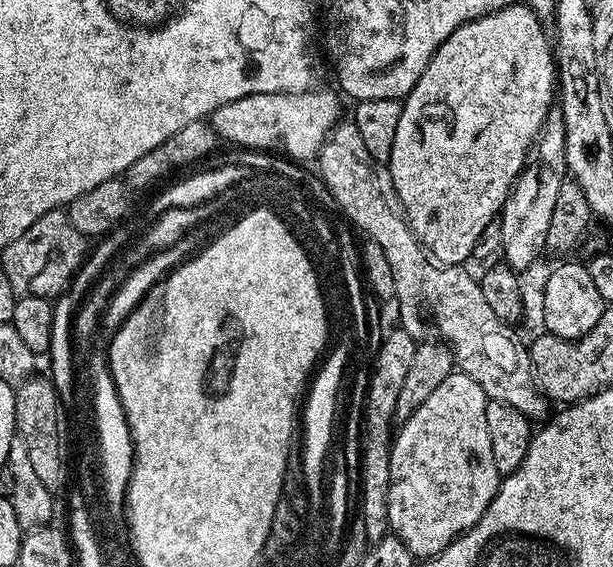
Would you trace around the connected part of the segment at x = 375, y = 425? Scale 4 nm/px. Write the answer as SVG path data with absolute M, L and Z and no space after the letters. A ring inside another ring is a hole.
M401 327L381 338L382 346L372 357L372 368L369 370L369 384L366 387L364 412L366 411L366 434L360 437L360 476L362 528L367 542L373 543L387 536L388 523L388 487L390 486L390 447L392 430L395 428L394 412L400 400L400 390L404 387L404 378L412 368L418 345L412 335L408 335Z

